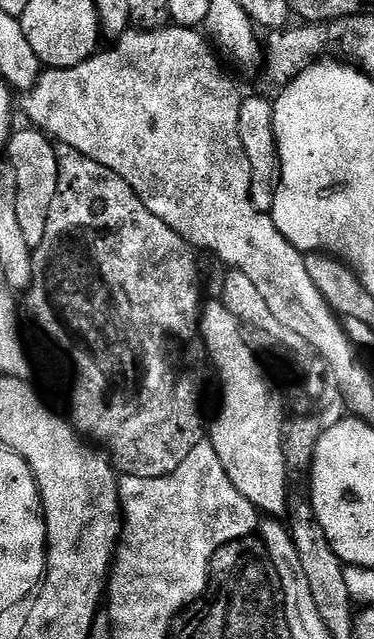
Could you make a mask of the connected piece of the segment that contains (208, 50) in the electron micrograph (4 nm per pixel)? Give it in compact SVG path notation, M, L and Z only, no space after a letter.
M172 24L166 29L154 31L144 31L132 27L112 45L115 45L112 49L105 50L106 48L104 48L102 51L96 52L95 56L85 63L77 63L77 67L47 69L40 72L37 83L33 88L26 90L24 96L27 98L23 101L23 113L31 120L28 122L34 128L46 133L58 144L73 147L77 151L81 151L81 155L89 155L89 159L101 163L101 167L109 167L109 171L121 175L121 179L125 179L125 183L129 183L129 187L133 187L133 191L139 196L141 203L145 203L145 207L149 207L149 211L153 211L153 215L157 215L157 219L169 223L169 227L173 227L173 231L177 231L177 235L184 237L188 245L199 251L208 249L213 256L220 257L227 264L228 270L236 269L249 275L249 279L253 279L257 291L261 291L265 303L269 303L269 311L273 311L273 315L277 315L277 319L281 319L281 323L285 323L285 327L295 325L295 329L299 329L299 325L303 325L303 333L311 333L311 325L315 325L315 317L319 317L319 321L323 321L323 317L334 317L336 314L327 306L327 300L321 295L321 291L317 291L313 279L309 279L306 256L300 253L297 247L293 247L289 243L289 239L285 239L285 235L281 235L281 231L277 231L270 215L253 207L251 202L251 164L245 155L245 147L241 143L241 131L239 130L243 97L241 92L239 93L238 87L219 70L220 58L210 40L198 28Z

